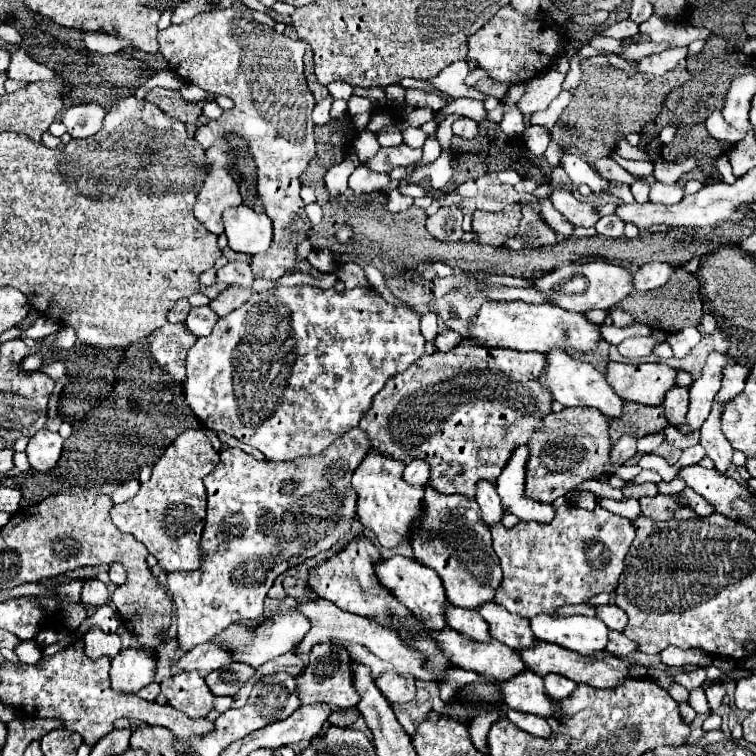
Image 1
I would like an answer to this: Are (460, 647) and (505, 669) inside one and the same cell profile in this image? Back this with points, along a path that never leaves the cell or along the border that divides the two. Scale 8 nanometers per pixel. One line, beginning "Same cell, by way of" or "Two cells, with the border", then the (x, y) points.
Same cell, by way of (476, 658)

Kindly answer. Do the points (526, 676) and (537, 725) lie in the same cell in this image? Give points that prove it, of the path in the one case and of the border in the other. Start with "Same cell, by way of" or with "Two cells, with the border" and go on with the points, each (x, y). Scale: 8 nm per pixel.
Two cells, with the border (506, 709), (517, 710), (520, 712), (529, 712), (530, 714), (537, 714), (538, 716), (543, 716), (544, 718), (547, 718)

